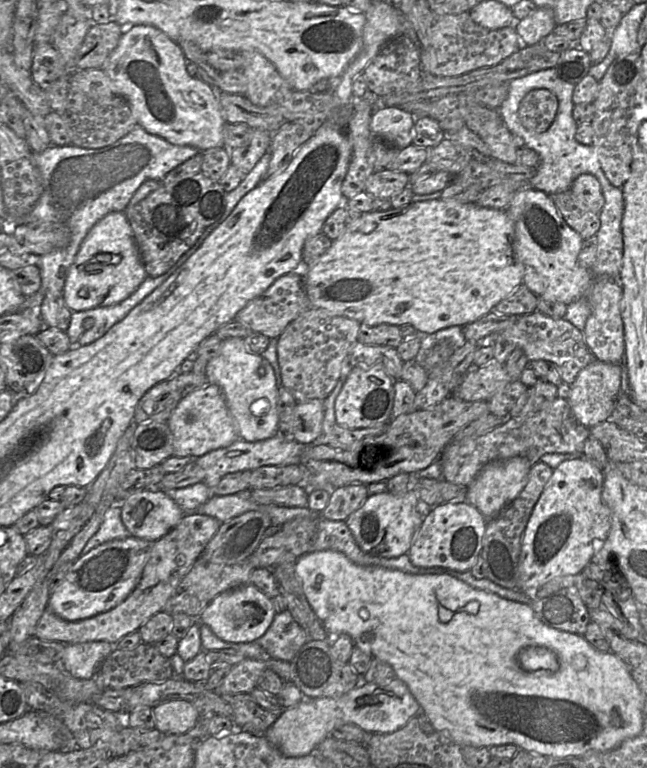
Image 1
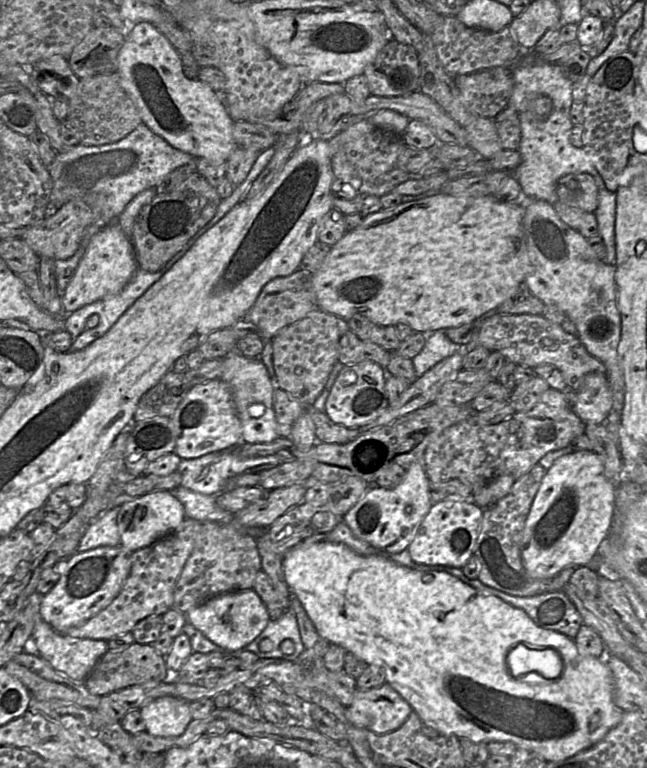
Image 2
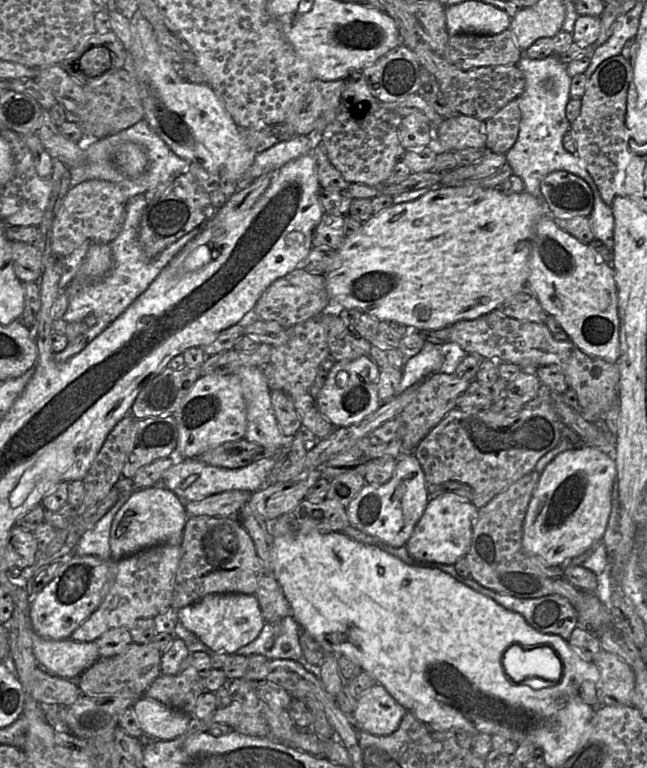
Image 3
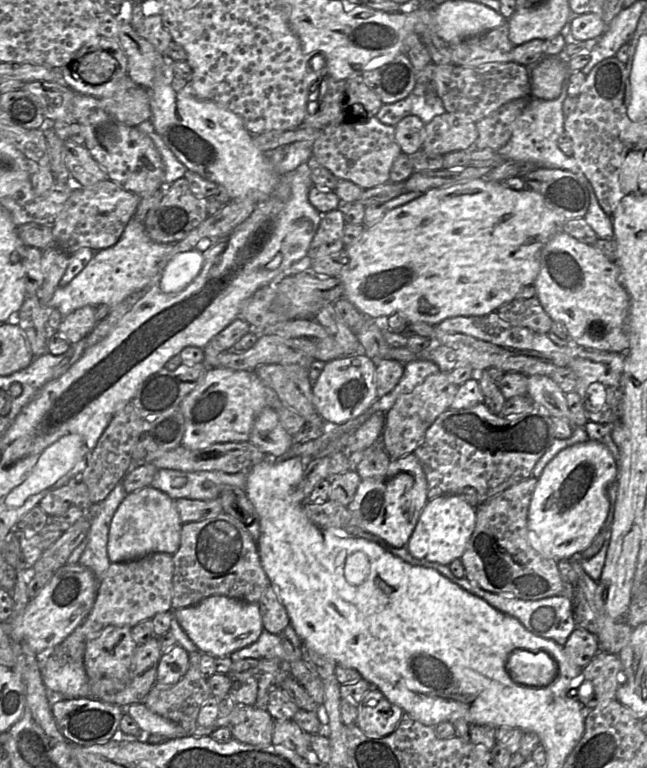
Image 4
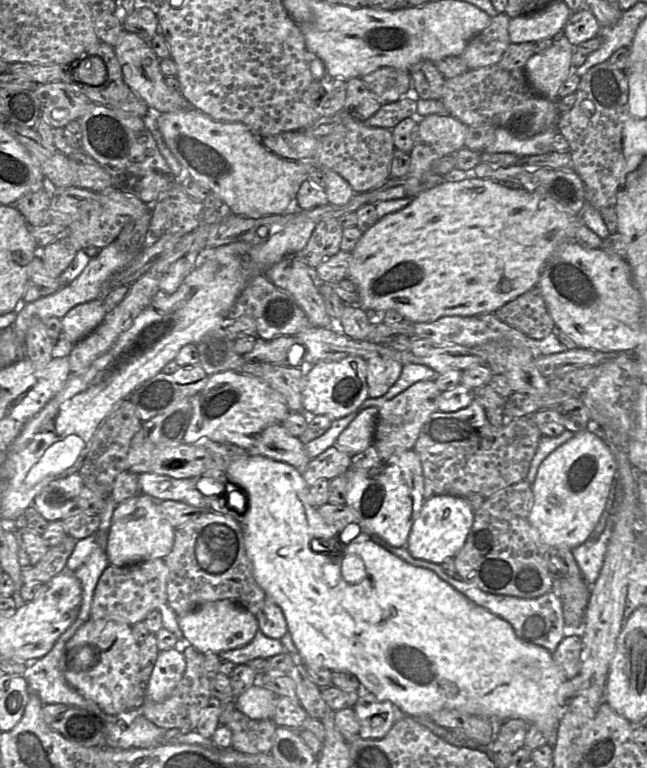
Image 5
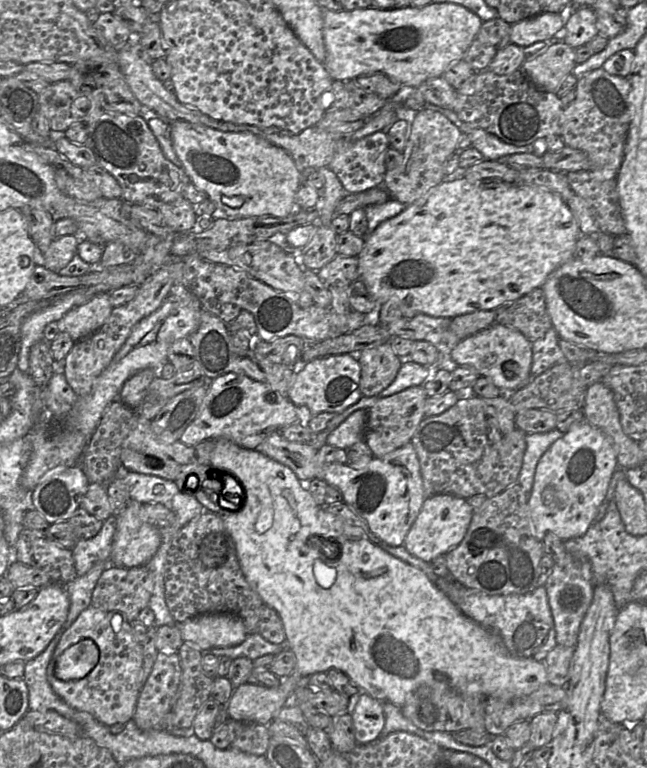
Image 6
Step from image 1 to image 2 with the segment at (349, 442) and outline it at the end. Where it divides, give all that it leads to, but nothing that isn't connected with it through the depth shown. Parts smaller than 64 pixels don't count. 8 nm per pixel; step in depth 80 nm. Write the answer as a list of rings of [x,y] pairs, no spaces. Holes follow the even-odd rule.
[[[323,389],[312,406],[305,406],[305,410],[310,413],[315,424],[317,439],[322,443],[330,444],[344,444],[354,440],[361,435],[358,429],[347,428],[336,424],[324,412],[325,402],[329,393],[329,389]]]

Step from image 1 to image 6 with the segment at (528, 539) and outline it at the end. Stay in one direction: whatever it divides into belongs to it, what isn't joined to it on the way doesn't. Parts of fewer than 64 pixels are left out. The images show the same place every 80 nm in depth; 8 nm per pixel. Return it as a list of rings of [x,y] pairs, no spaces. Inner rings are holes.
[[[586,420],[572,424],[538,461],[533,487],[528,496],[533,536],[542,541],[545,535],[552,534],[565,541],[584,535],[595,521],[617,468],[617,456],[613,442],[605,433]]]

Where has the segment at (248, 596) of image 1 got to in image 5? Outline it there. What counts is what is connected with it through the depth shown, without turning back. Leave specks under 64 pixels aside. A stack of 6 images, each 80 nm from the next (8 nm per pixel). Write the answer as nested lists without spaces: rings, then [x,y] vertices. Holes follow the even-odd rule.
[[[230,600],[206,602],[194,610],[177,617],[179,628],[183,633],[183,642],[197,648],[202,653],[236,649],[248,644],[257,633],[258,620],[245,608]]]

